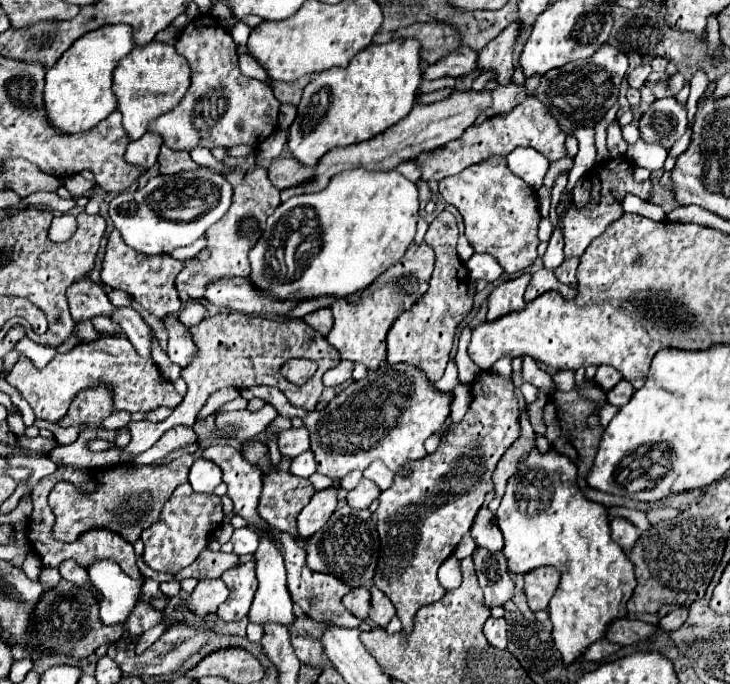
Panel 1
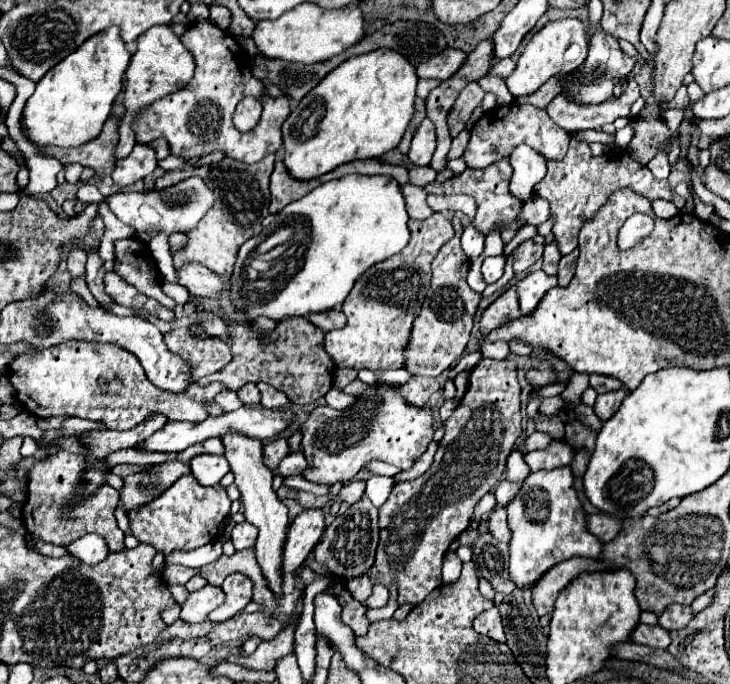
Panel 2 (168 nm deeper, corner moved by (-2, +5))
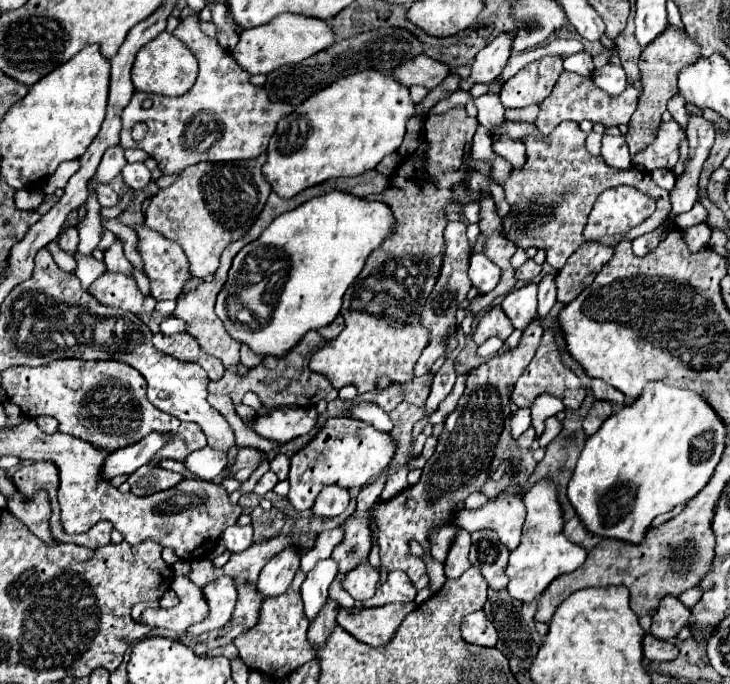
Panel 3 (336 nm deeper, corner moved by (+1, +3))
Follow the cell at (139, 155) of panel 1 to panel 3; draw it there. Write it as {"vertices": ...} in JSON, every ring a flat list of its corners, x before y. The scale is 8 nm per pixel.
{"vertices":[[134,162,134,164,126,164,122,170,122,178,124,184,130,188,144,188,150,182,150,170,146,168,144,162]]}

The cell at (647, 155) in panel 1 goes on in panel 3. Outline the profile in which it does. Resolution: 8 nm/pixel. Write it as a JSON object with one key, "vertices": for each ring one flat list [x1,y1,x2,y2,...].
{"vertices":[[654,170,650,176,652,176,652,180,654,180,660,188,664,188,664,190,672,190,672,186,674,186,674,182,676,182,676,178,674,178,674,174,672,174,670,170]]}

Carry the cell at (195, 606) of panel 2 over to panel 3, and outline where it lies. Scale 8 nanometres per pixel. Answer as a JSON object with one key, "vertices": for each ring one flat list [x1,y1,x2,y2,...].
{"vertices":[[176,576,172,588,178,594,180,604,170,610,146,608,142,614,142,624,154,628,168,628,174,632,186,632,192,624,208,616,208,602,204,602,202,588,198,588,184,576]]}

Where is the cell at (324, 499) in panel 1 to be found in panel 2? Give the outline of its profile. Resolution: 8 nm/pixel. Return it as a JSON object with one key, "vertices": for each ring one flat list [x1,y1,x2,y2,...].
{"vertices":[[321,508,303,510,293,520,287,532,287,540,283,544,283,562,281,562,283,576,293,574,303,566,303,562,307,560,307,554,323,536,323,528,325,528,323,520,325,520,325,514]]}

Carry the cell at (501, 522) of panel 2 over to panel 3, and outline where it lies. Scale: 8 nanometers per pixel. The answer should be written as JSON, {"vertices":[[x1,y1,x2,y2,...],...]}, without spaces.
{"vertices":[[494,498,488,500,482,508,463,509,456,513,454,522,469,533,483,529,494,530,500,538,500,542,514,550,520,544,520,532,524,524,526,508,522,504,522,498]]}

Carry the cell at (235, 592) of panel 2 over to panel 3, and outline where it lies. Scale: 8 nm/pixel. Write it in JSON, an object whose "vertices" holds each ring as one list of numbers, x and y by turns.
{"vertices":[[222,576,204,588,204,596,210,604,210,614,190,628,192,634,204,634,216,630,228,622,236,606,236,582,230,576]]}

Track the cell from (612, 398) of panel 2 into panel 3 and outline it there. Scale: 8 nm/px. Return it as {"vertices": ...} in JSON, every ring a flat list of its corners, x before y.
{"vertices":[[596,400,594,406,588,410,588,416,584,418,584,432,586,432,586,436,592,436,610,414,612,414,612,404]]}

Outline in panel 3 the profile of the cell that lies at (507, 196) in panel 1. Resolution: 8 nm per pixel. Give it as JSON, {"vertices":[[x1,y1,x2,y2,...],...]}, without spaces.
{"vertices":[[526,260,518,270,516,270,516,278,520,282,530,282,532,278,536,278,540,274,542,266,538,266,534,260]]}

